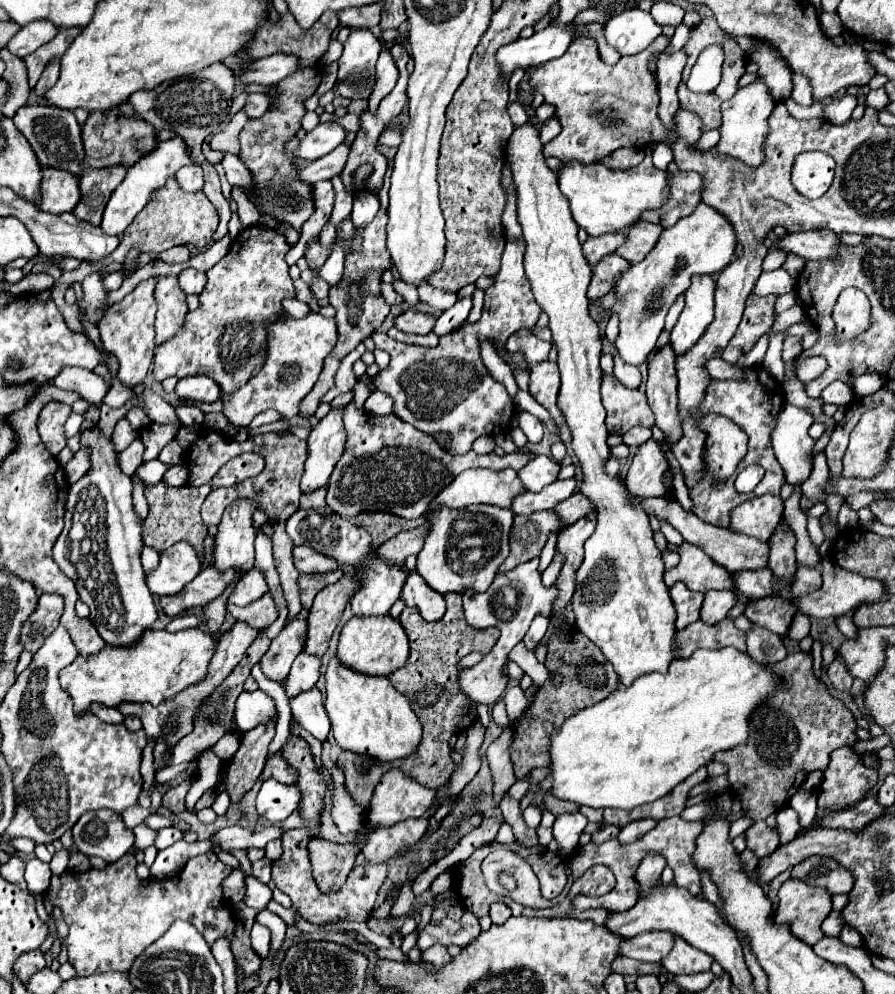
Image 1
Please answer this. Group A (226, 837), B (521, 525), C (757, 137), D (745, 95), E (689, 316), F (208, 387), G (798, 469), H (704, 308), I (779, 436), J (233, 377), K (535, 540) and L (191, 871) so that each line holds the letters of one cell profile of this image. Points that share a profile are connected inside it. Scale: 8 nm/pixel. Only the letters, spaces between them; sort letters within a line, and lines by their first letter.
A
B K
C D
E H
F
G I
J
L

